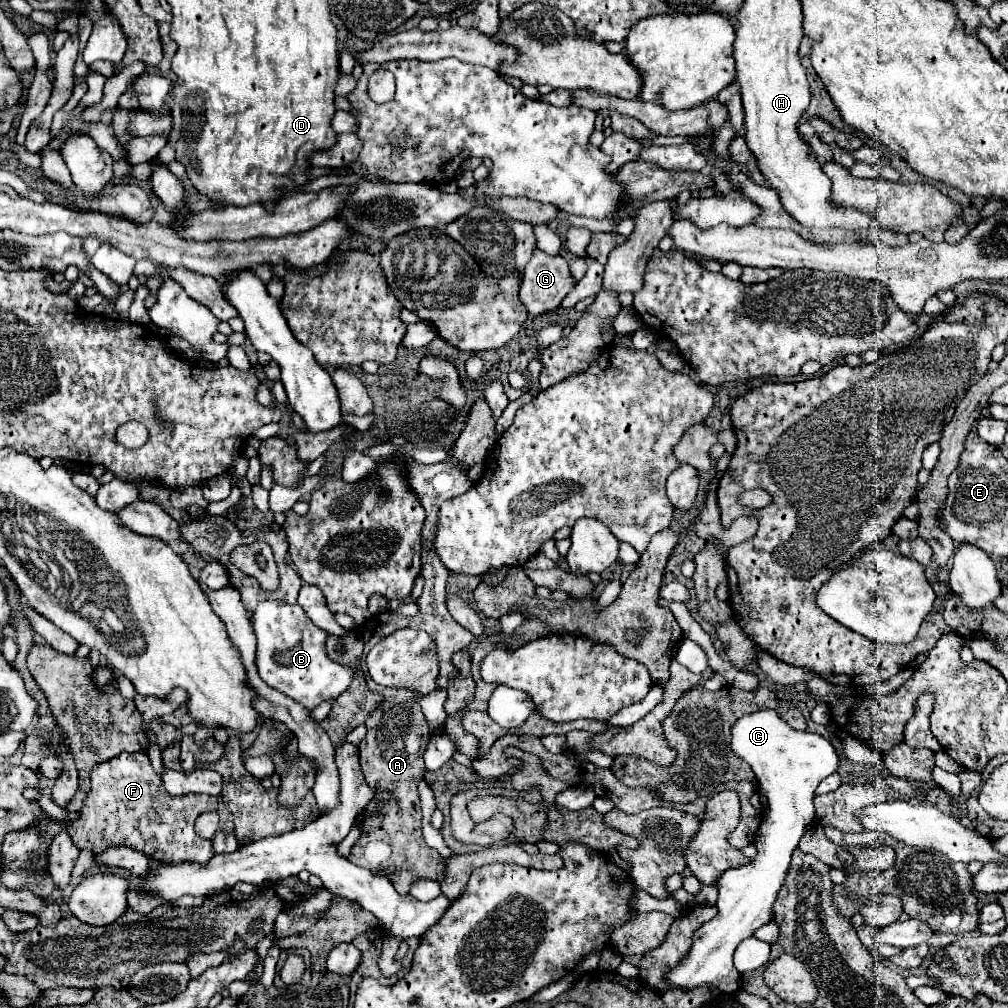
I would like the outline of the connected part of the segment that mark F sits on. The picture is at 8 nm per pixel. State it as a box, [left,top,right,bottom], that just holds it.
[68,753,218,863]

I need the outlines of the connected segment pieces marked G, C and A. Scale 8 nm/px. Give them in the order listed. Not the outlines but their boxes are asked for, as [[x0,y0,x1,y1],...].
[[520,249,576,315],[666,711,840,993],[348,677,445,895]]

